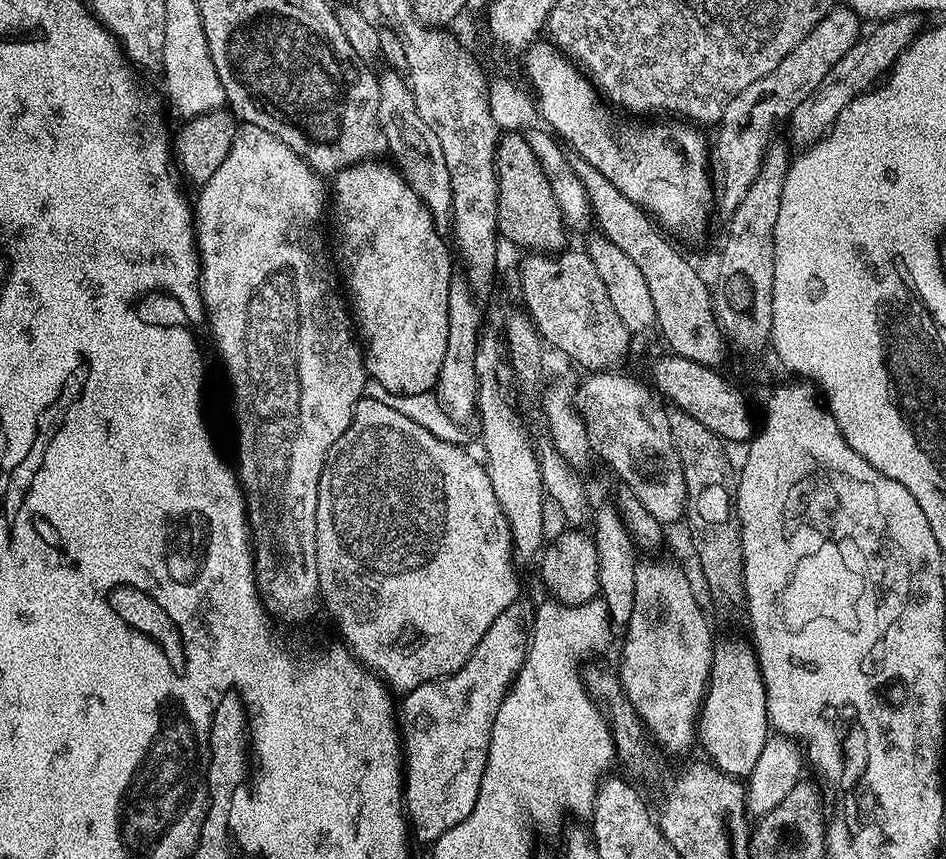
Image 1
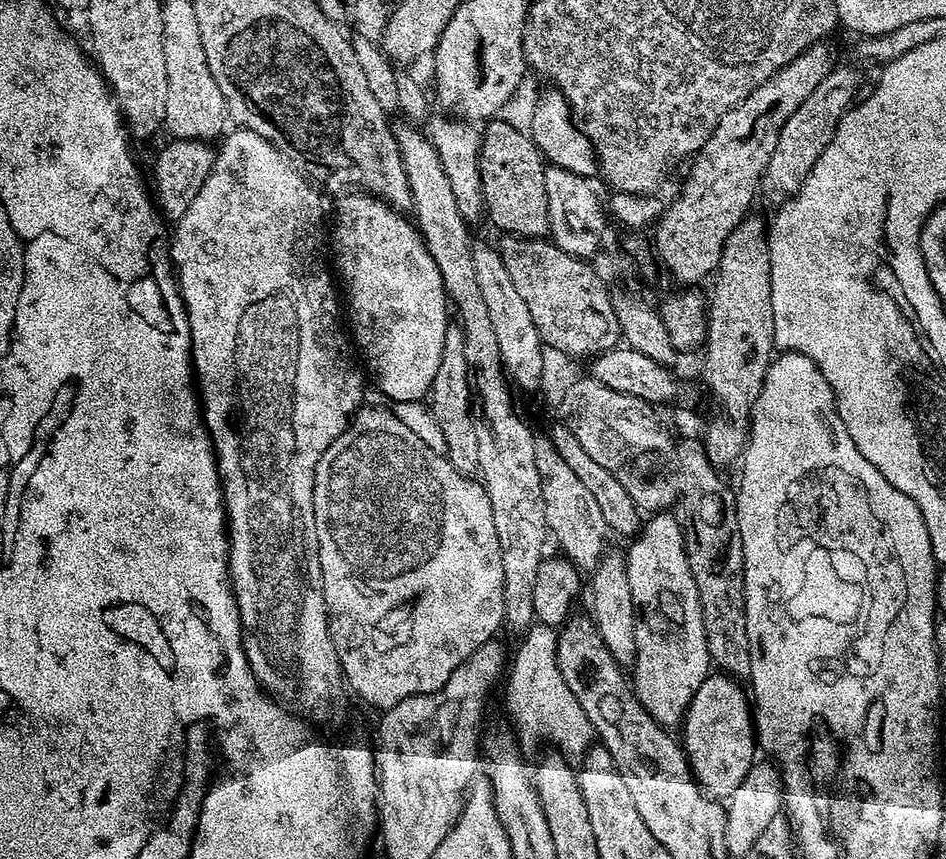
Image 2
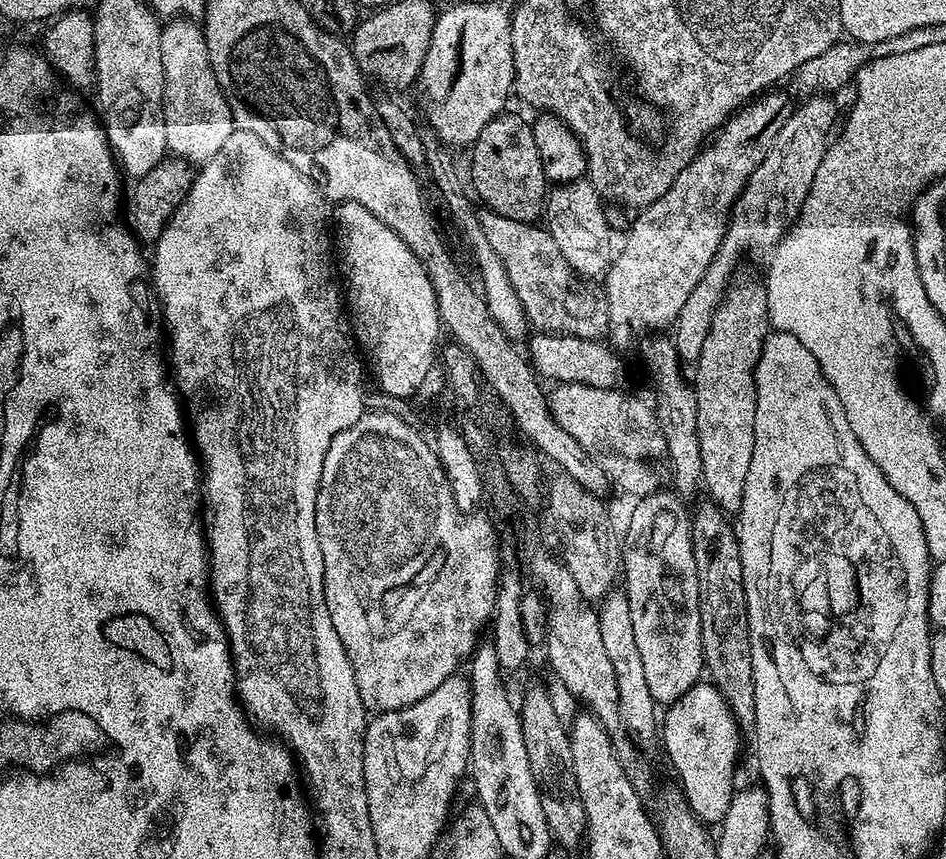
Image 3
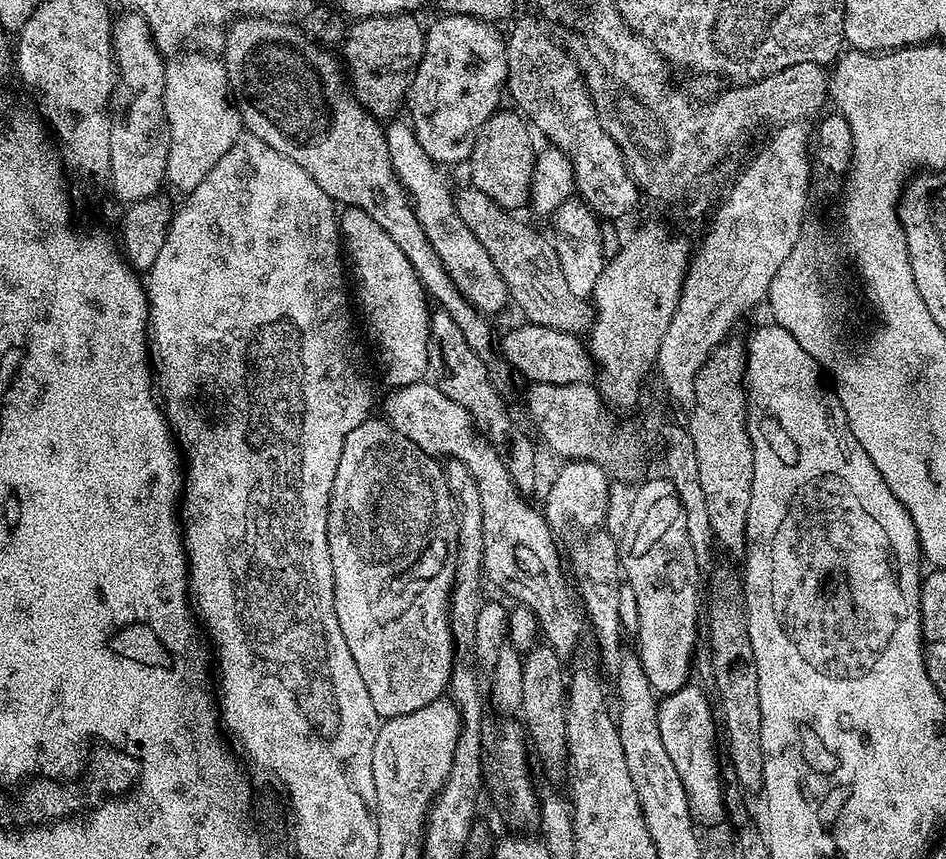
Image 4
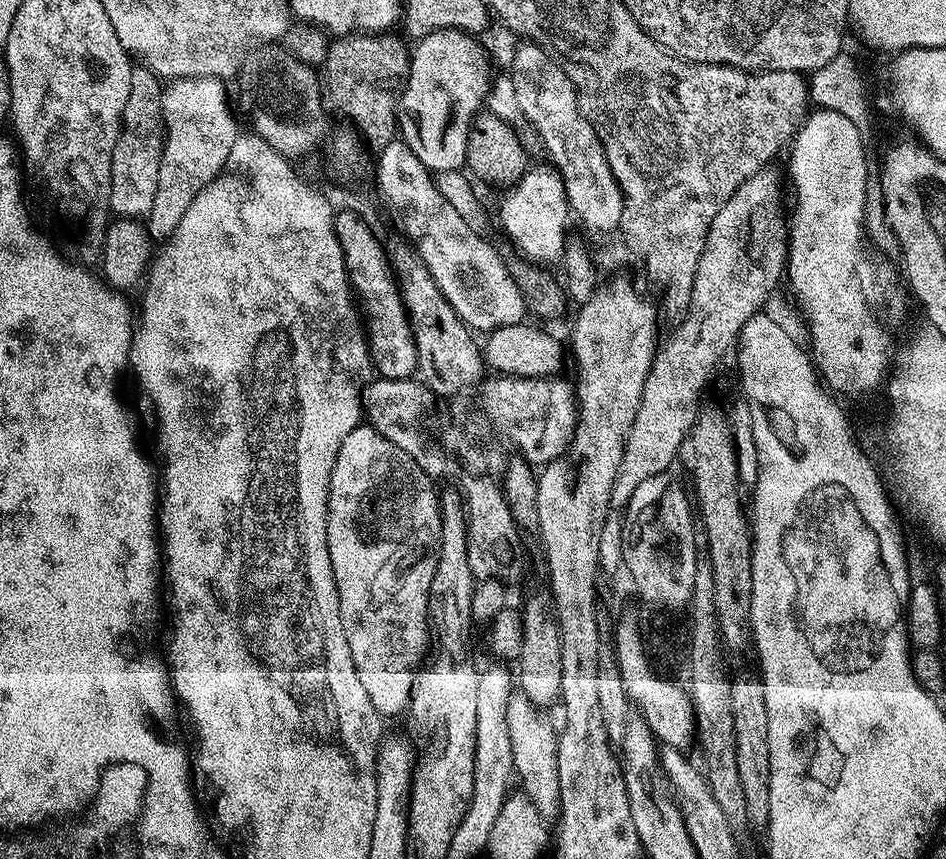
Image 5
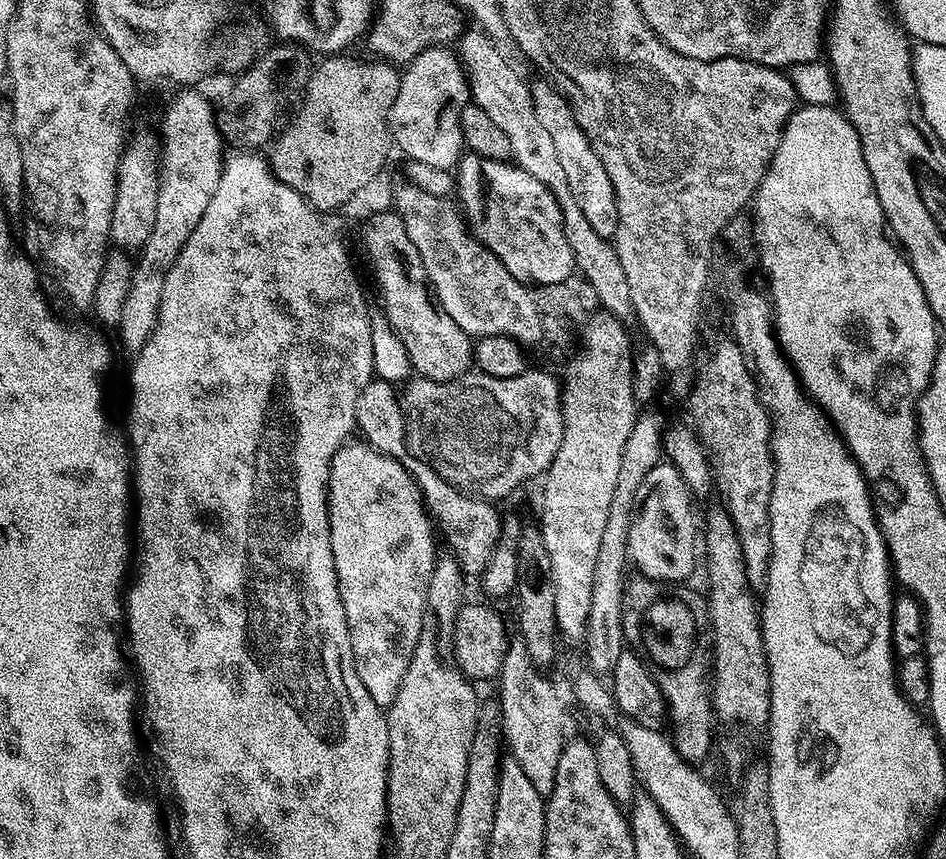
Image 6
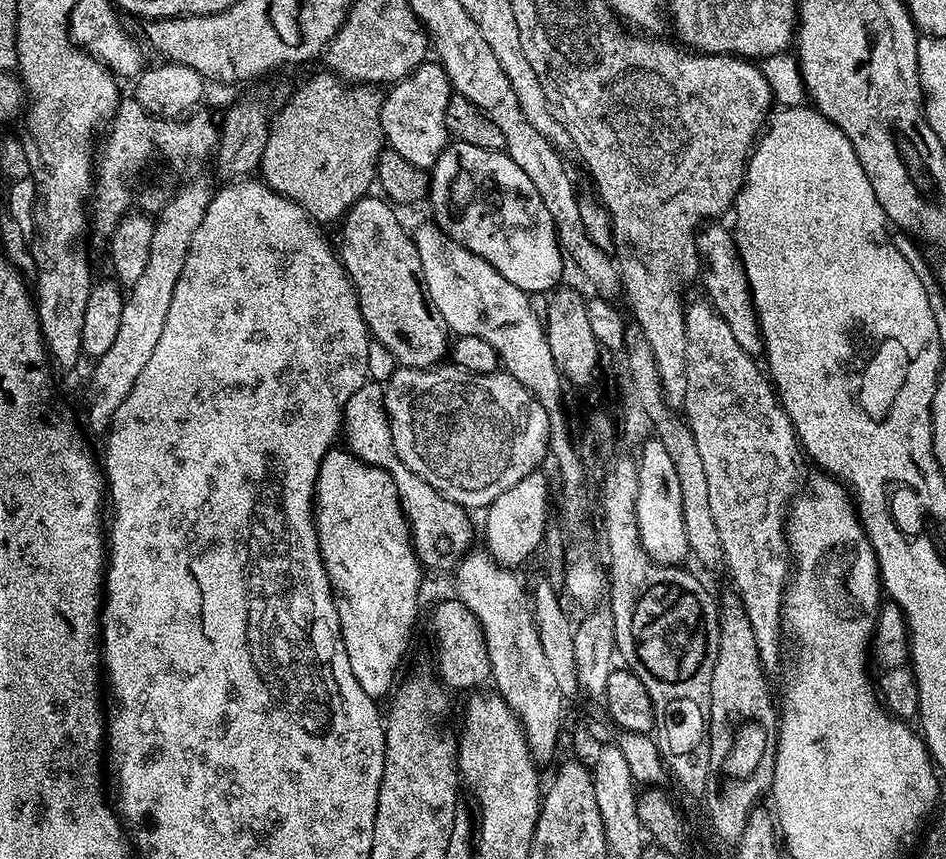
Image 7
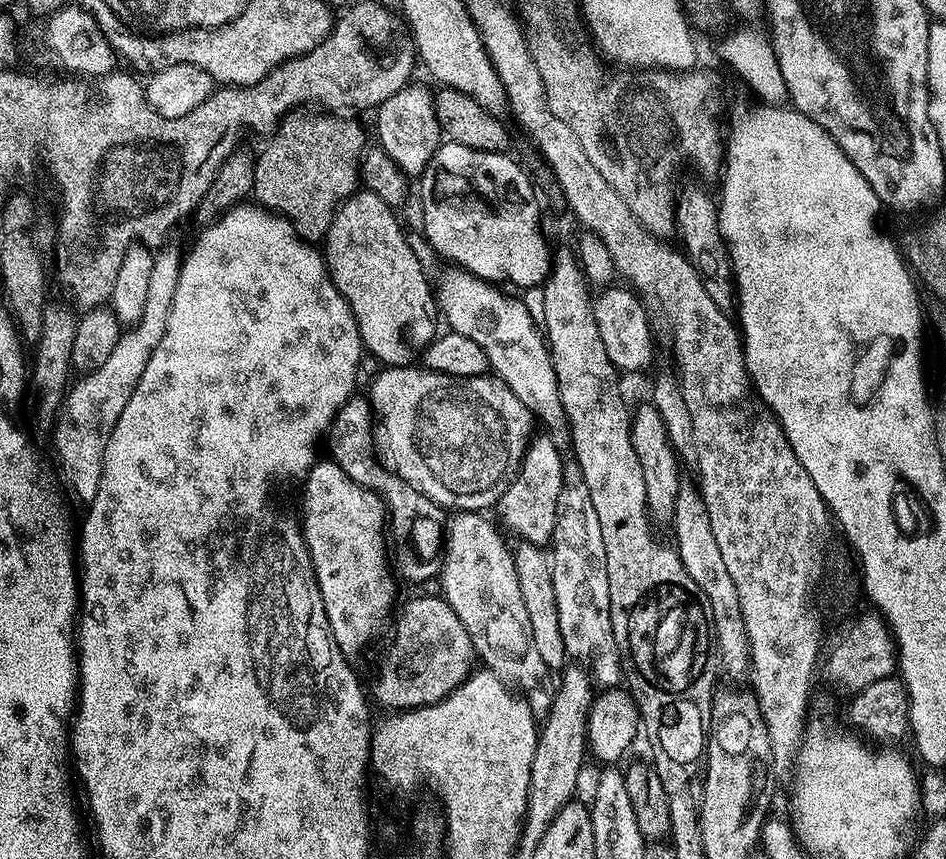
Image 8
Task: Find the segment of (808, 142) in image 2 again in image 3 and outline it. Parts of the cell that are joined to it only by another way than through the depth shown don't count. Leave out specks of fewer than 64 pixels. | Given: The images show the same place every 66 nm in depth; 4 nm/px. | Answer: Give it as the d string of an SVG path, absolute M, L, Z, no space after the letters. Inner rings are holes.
M809 95L805 104L800 104L797 108L795 105L791 109L770 150L766 150L766 158L762 158L758 170L750 174L743 197L736 201L732 215L728 217L728 229L722 238L722 246L718 246L718 254L714 254L714 260L702 274L698 286L690 290L686 306L682 306L674 321L676 353L681 361L695 362L702 354L702 342L706 342L706 334L712 329L712 319L720 304L720 297L728 291L728 285L734 276L732 271L743 258L744 252L751 248L775 249L796 221L801 206L810 194L814 174L818 174L818 166L822 166L822 158L828 152L830 137L833 135L832 127L836 124L836 104L828 96L830 95Z

